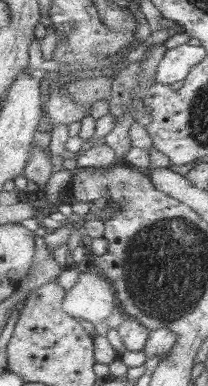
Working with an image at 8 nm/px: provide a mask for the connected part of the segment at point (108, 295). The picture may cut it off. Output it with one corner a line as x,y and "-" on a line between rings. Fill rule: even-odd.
96,270
82,271
76,286
70,288
69,291
65,291
63,309
76,319
82,318
91,322
91,324
103,324
106,322
106,318
110,318
114,306
120,308
116,304
116,297
117,291
113,283
107,280
102,273
96,272

